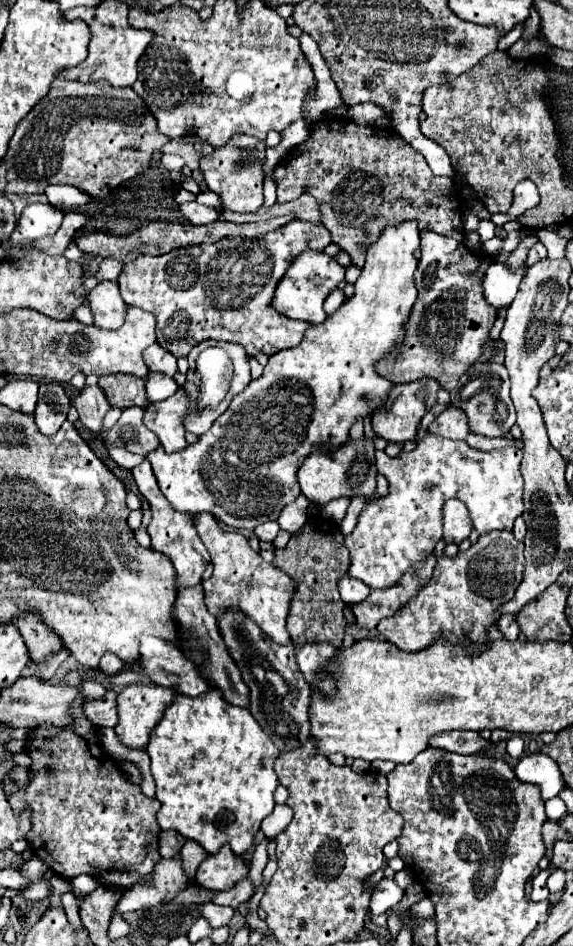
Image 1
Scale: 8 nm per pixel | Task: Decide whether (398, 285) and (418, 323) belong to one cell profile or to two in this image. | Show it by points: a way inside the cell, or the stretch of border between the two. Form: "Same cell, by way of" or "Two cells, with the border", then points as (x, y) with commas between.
Two cells, with the border (380, 362), (387, 359), (404, 343), (406, 323), (409, 322), (411, 310), (418, 296), (416, 271), (418, 271), (419, 257)

